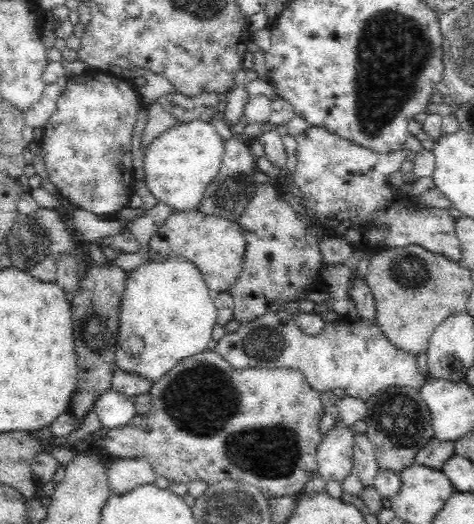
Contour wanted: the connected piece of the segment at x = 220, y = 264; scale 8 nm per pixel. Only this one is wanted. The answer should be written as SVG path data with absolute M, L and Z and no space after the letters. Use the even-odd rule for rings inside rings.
M194 211L173 212L151 236L148 244L149 259L153 261L162 261L171 255L179 255L185 260L192 261L204 276L213 299L219 294L228 292L229 287L235 284L242 271L244 250L243 229L237 221L216 214L207 215Z

